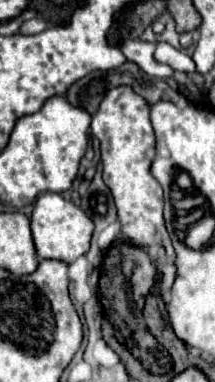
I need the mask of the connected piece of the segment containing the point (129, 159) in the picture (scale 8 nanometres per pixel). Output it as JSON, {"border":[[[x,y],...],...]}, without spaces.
{"border":[[[130,86],[112,88],[104,96],[98,112],[92,116],[90,128],[92,136],[100,140],[104,166],[102,176],[112,190],[114,204],[118,208],[118,220],[122,224],[122,234],[128,242],[148,248],[152,260],[156,260],[160,294],[164,300],[168,300],[176,276],[176,254],[164,226],[162,186],[150,174],[150,164],[154,160],[154,128],[150,124],[150,104]]]}

